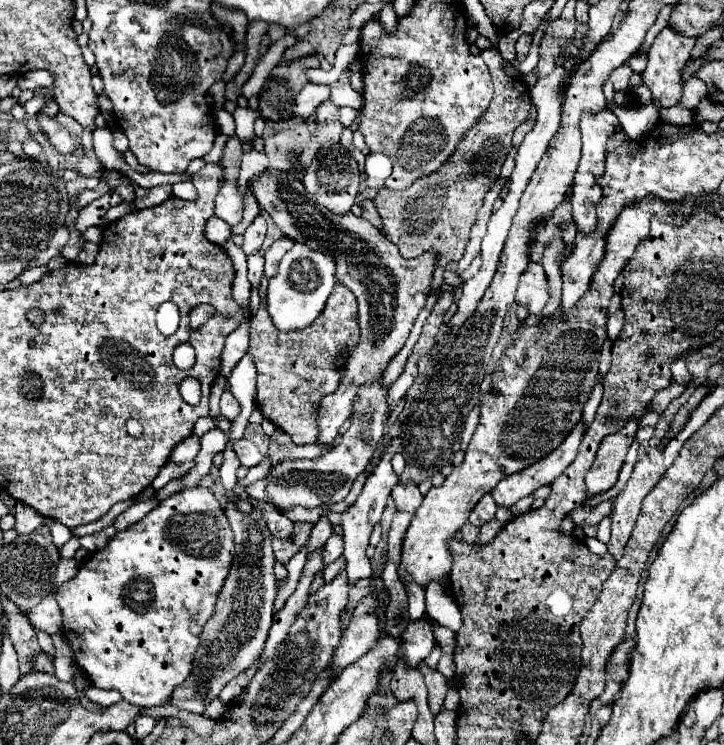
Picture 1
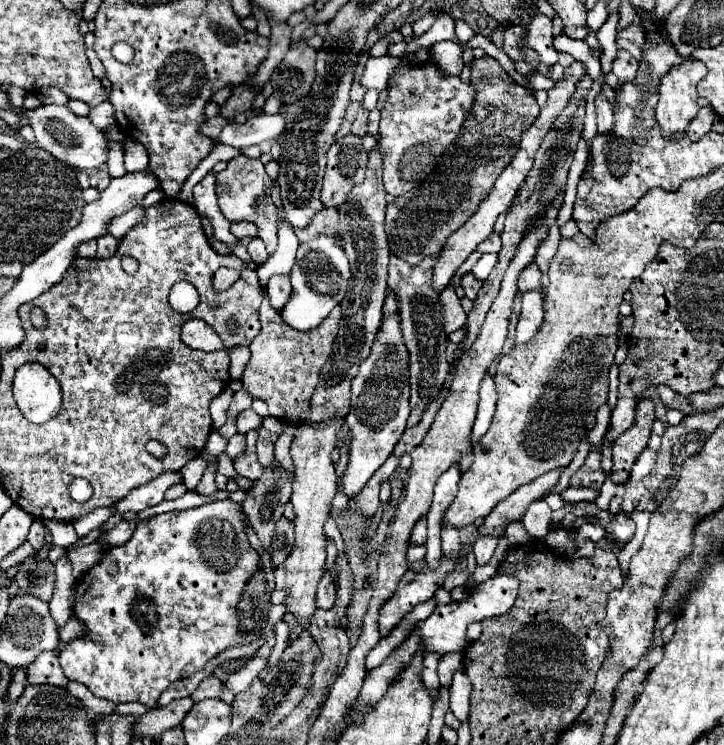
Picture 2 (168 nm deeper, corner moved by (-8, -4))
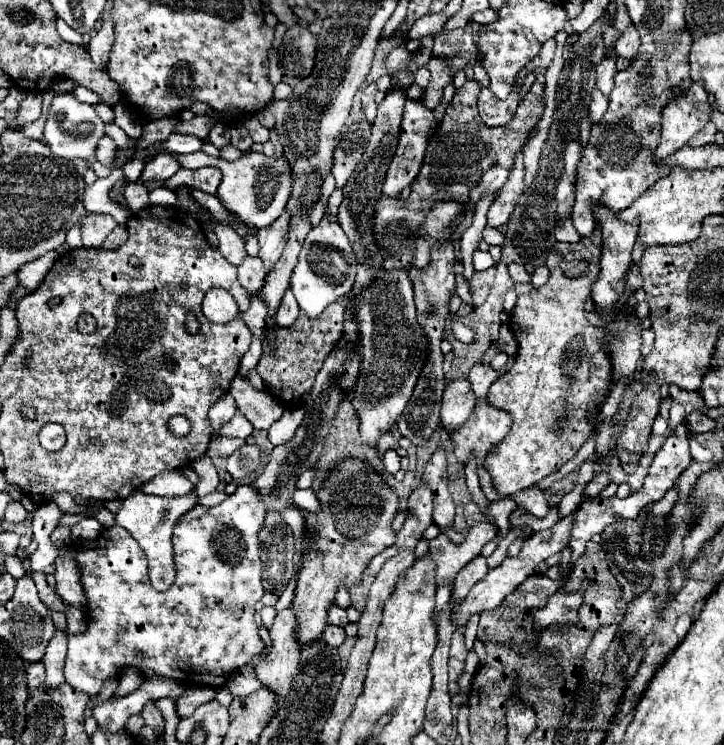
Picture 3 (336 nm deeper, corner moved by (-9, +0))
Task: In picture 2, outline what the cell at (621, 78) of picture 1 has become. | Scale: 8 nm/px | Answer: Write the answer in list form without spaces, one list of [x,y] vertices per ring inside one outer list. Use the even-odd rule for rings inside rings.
[[[621,49],[617,53],[617,59],[613,61],[613,73],[619,77],[619,81],[633,81],[637,75],[637,67],[639,61],[633,59],[633,55],[629,55],[629,51]]]

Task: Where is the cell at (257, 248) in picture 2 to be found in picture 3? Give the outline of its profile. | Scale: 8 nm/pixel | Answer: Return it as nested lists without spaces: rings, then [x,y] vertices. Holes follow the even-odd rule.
[[[246,257],[242,265],[238,265],[238,279],[242,287],[246,287],[250,293],[260,291],[264,285],[264,267],[260,257]]]

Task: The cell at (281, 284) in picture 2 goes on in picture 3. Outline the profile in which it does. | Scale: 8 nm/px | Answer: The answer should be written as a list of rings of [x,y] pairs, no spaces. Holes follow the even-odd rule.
[[[288,289],[288,291],[284,293],[284,297],[282,297],[282,301],[280,301],[280,307],[278,307],[276,313],[274,313],[274,319],[276,319],[278,325],[288,327],[290,323],[294,323],[294,319],[298,317],[298,313],[300,313],[298,303],[296,303],[292,291]]]

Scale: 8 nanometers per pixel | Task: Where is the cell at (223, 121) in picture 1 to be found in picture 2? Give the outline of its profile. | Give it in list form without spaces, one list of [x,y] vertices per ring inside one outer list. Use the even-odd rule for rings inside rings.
[[[275,113],[275,115],[255,115],[247,119],[247,123],[239,125],[235,121],[227,123],[223,131],[217,135],[215,143],[223,143],[235,149],[247,147],[247,145],[259,145],[267,139],[275,139],[283,133],[285,129],[285,115]]]

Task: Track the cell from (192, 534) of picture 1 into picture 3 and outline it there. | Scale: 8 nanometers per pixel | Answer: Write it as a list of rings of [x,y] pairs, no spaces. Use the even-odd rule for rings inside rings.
[[[240,485],[236,493],[216,507],[192,507],[174,525],[176,581],[168,591],[156,591],[150,585],[146,555],[130,533],[122,530],[118,535],[118,526],[103,529],[98,539],[94,539],[104,541],[102,547],[86,547],[78,553],[88,629],[84,633],[70,635],[68,639],[64,667],[66,683],[88,695],[98,695],[106,683],[120,679],[122,669],[136,667],[140,673],[152,671],[160,677],[182,683],[220,687],[232,671],[244,667],[254,655],[262,653],[264,641],[260,639],[258,625],[254,621],[254,605],[264,595],[258,539],[264,515],[266,509],[260,503],[260,495],[250,485]]]

